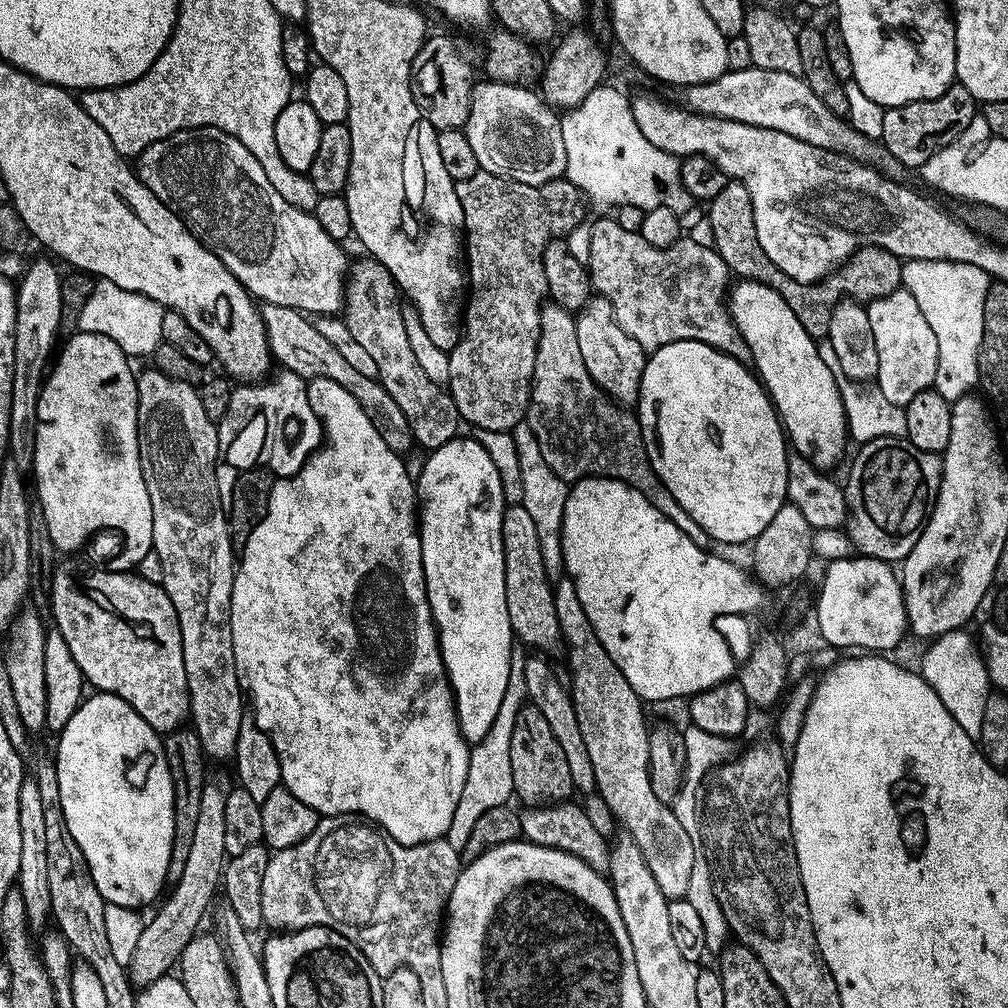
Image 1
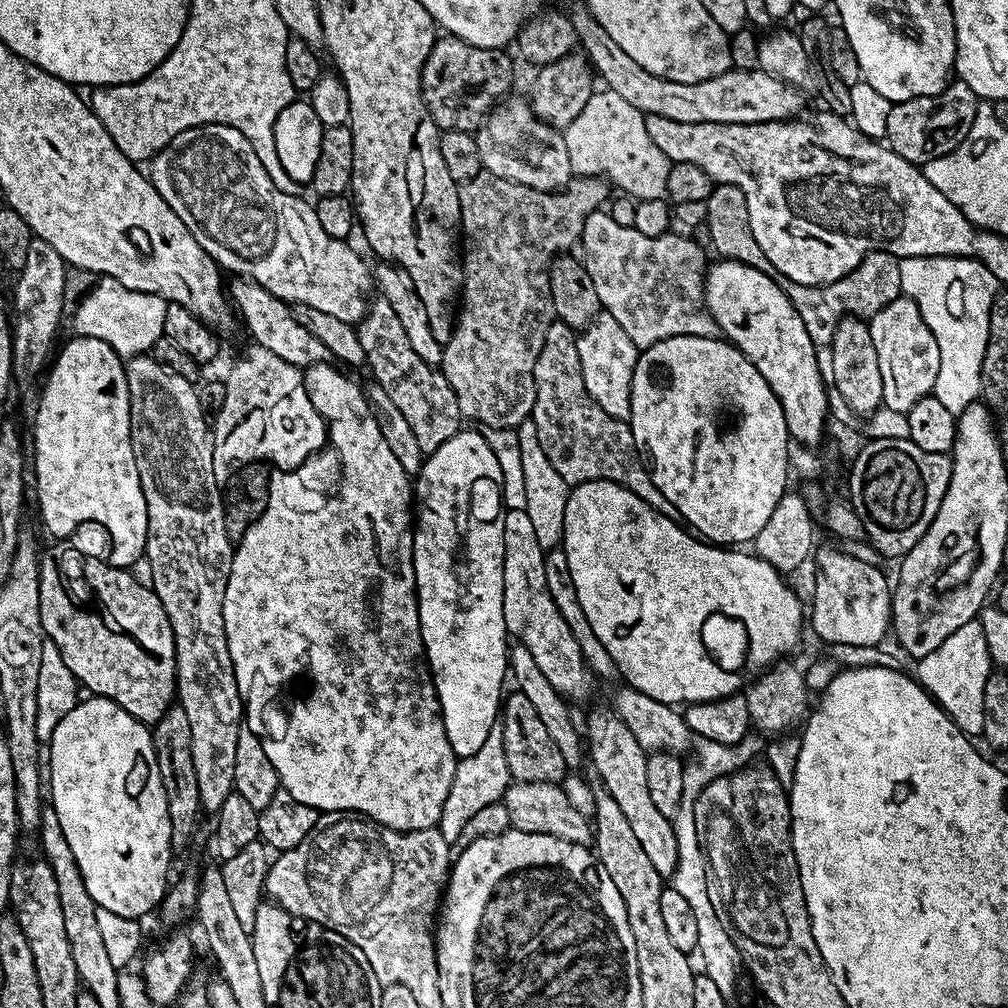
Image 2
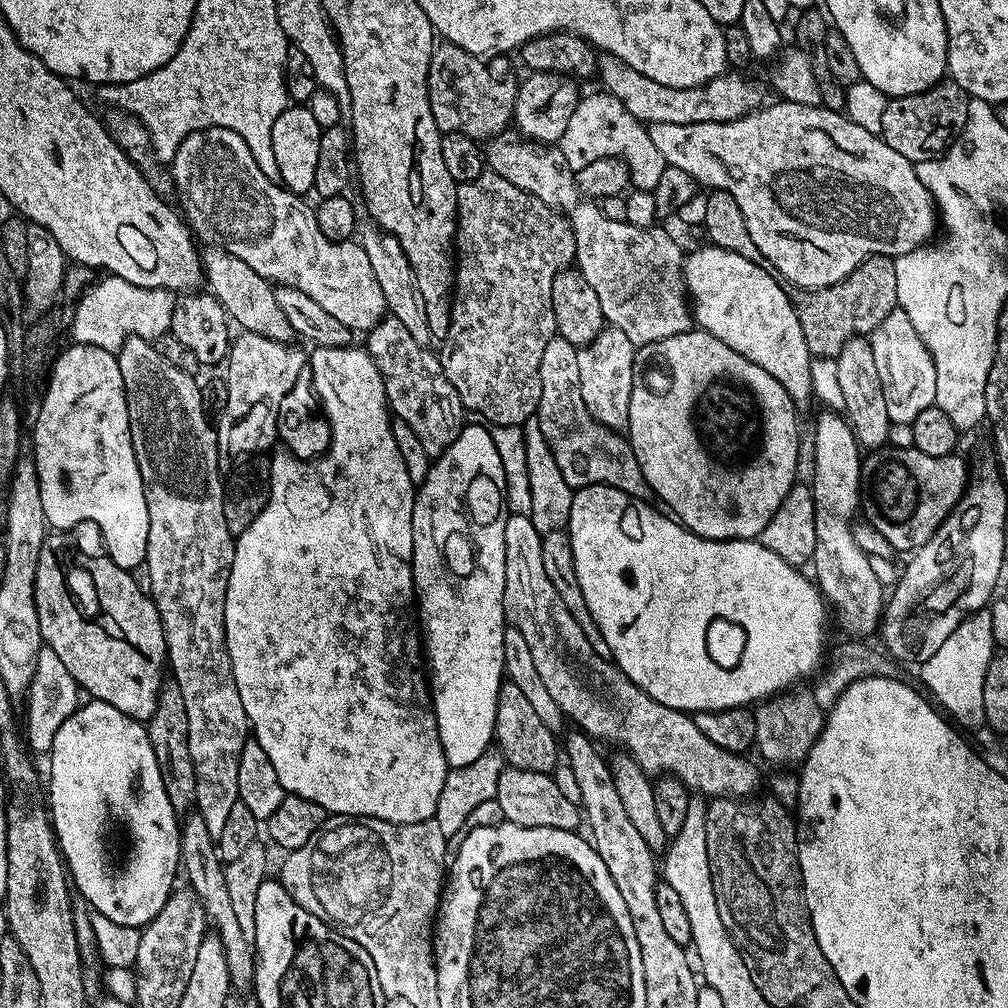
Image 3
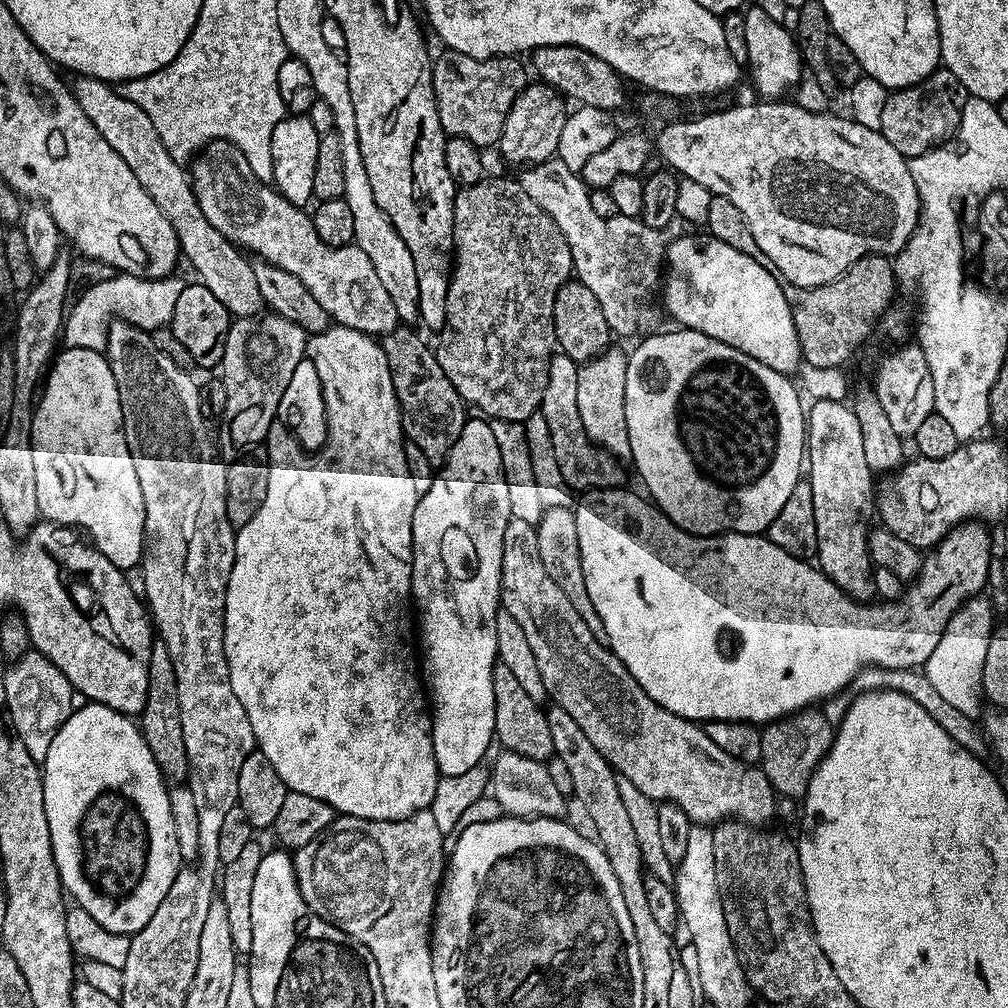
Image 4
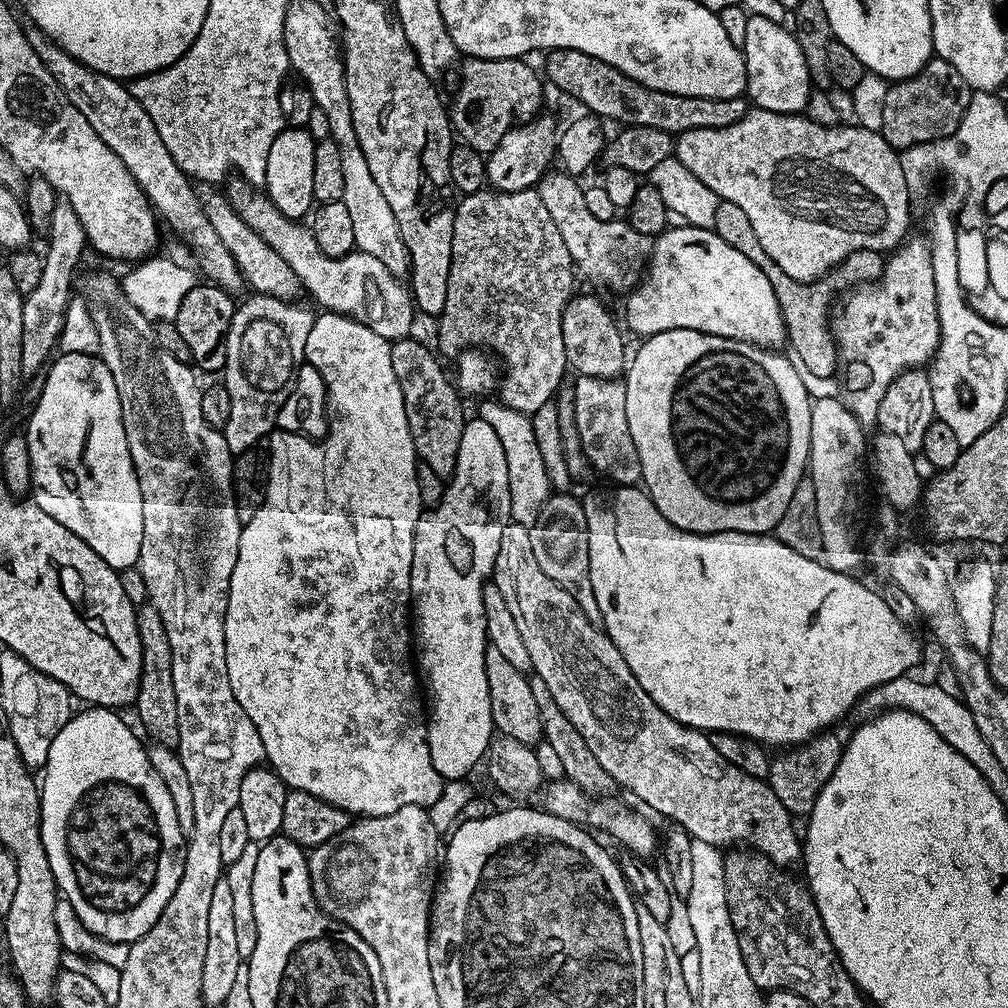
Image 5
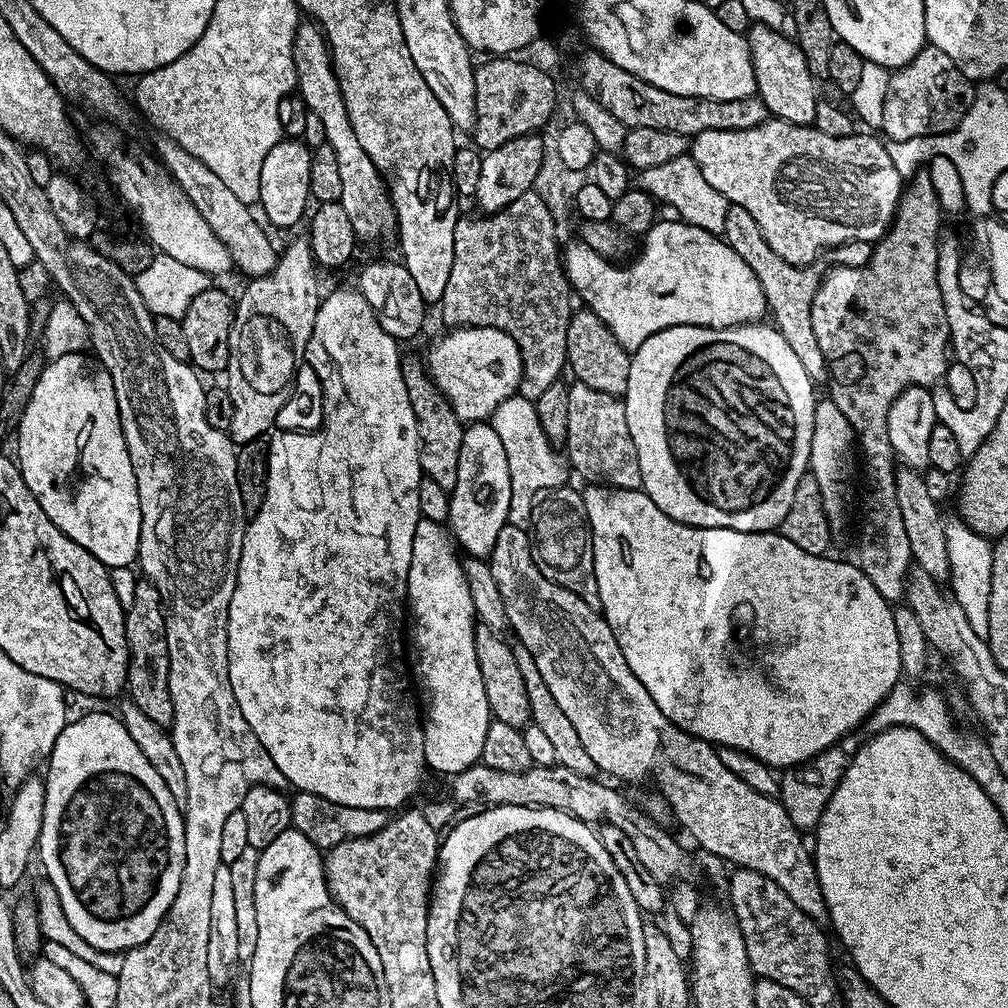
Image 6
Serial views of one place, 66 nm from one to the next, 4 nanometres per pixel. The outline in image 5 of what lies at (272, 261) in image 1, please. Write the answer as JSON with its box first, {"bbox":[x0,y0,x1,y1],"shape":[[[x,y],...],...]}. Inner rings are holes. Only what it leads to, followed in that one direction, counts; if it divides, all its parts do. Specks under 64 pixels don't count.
{"bbox":[230,182,414,342],"shape":[[[247,182],[239,183],[230,191],[234,210],[247,222],[250,230],[257,232],[271,248],[282,254],[282,258],[286,258],[290,270],[294,270],[300,279],[303,291],[309,292],[321,304],[321,309],[350,316],[390,342],[406,340],[413,335],[414,301],[411,291],[405,285],[403,288],[400,285],[403,283],[392,276],[390,270],[374,258],[374,254],[359,250],[338,258],[322,254],[322,250],[318,250],[318,242],[312,237],[311,227],[286,218],[259,187]]]}

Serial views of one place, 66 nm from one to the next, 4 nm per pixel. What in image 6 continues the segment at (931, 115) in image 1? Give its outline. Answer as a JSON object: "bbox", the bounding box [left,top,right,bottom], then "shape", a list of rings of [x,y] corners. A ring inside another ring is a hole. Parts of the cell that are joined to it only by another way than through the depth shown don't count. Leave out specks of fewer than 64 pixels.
{"bbox":[879,46,973,140],"shape":[[[925,46],[909,67],[891,73],[890,86],[886,90],[886,107],[882,110],[882,126],[879,131],[889,140],[926,138],[928,135],[952,132],[960,125],[961,118],[972,105],[973,95],[973,81],[966,79],[962,70],[958,70],[958,66],[954,66],[954,62],[946,58],[942,50]]]}

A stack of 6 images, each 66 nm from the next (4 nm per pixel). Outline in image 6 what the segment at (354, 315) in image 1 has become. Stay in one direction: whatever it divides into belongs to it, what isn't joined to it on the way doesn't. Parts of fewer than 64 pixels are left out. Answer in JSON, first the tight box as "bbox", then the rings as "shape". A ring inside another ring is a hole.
{"bbox":[400,355,465,493],"shape":[[[405,355],[400,362],[402,382],[406,382],[406,394],[410,394],[410,406],[414,406],[414,418],[420,435],[420,470],[427,479],[438,482],[442,490],[451,493],[458,482],[458,454],[462,450],[462,434],[465,425],[452,412],[448,399],[436,389],[425,365],[416,356]]]}

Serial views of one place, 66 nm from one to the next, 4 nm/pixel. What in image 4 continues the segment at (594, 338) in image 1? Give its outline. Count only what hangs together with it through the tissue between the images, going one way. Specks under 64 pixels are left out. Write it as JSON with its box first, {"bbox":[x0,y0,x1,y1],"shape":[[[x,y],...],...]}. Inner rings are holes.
{"bbox":[578,347,631,458],"shape":[[[609,347],[608,351],[578,367],[578,414],[589,440],[617,458],[631,457],[626,426],[626,366],[628,352]]]}

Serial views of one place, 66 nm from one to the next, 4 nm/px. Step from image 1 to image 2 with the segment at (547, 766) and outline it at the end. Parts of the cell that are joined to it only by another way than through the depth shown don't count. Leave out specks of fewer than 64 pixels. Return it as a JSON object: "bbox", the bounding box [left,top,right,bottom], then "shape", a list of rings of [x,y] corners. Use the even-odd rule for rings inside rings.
{"bbox":[498,690,570,784],"shape":[[[519,690],[509,691],[502,700],[502,719],[498,727],[502,730],[502,746],[506,750],[506,766],[510,766],[513,781],[546,782],[560,784],[570,769],[562,758],[562,750],[554,746],[542,718],[538,718],[538,710],[526,699],[526,694]]]}

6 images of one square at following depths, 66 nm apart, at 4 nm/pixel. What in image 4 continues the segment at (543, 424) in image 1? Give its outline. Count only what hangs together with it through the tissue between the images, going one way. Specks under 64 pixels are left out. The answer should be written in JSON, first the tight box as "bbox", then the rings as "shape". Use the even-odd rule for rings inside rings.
{"bbox":[538,354,625,489],"shape":[[[556,354],[549,362],[546,390],[542,394],[538,412],[546,418],[554,446],[554,457],[561,468],[563,483],[569,489],[618,488],[625,483],[624,468],[620,465],[623,463],[593,444],[582,426],[582,418],[578,414],[578,365],[569,356]]]}

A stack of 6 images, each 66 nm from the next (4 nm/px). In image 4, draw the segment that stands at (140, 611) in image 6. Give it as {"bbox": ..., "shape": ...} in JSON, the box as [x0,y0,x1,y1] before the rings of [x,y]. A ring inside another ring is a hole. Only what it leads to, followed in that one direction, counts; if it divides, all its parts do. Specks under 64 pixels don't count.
{"bbox":[138,643,188,782],"shape":[[[153,643],[150,650],[150,670],[148,671],[148,689],[146,706],[138,717],[140,733],[154,754],[154,762],[169,781],[180,782],[188,774],[188,755],[186,742],[182,738],[182,714],[178,706],[178,678],[174,678],[174,662],[170,662],[170,650],[164,643]]]}

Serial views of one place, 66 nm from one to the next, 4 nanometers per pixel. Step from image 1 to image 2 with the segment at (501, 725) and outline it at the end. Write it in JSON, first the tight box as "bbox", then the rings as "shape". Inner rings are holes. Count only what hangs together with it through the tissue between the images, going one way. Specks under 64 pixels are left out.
{"bbox":[438,727,513,846],"shape":[[[495,727],[490,730],[490,738],[482,742],[482,746],[474,754],[463,757],[457,763],[454,782],[450,786],[450,794],[442,806],[442,818],[438,825],[442,838],[446,838],[449,846],[459,841],[466,822],[478,814],[485,806],[499,804],[504,799],[504,791],[513,783],[510,766],[506,766],[506,750],[502,746],[502,730]]]}

